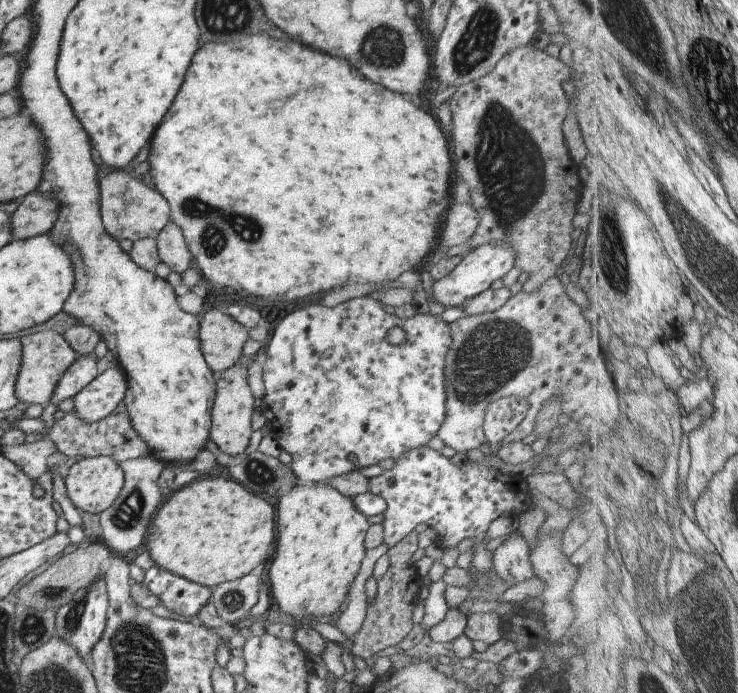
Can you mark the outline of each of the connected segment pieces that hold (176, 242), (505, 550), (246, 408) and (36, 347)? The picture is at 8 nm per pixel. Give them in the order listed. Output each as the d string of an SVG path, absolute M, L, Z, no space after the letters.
M172 220L156 236L156 244L161 262L167 264L172 272L183 274L188 269L199 272L180 226L176 226Z
M513 530L506 535L507 539L494 550L492 558L496 574L511 587L534 578L536 574L530 566L529 546L522 534Z
M236 363L216 375L216 398L211 412L210 440L216 448L230 456L244 454L252 436L252 414L254 414L254 396L248 387L248 367Z
M48 330L24 336L20 339L22 356L20 356L20 372L16 378L16 398L19 402L40 404L46 407L56 390L56 384L63 374L77 359L77 354L72 346L66 342L64 335Z

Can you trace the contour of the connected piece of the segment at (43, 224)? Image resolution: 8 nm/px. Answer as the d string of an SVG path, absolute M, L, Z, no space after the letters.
M27 194L22 204L11 214L10 230L13 240L26 240L28 236L48 232L58 220L60 204L44 194Z

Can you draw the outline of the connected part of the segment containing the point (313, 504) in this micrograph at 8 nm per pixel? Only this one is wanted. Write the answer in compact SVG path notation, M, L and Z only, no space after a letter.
M327 484L298 485L278 502L276 554L272 558L272 576L268 570L265 581L279 609L293 620L302 623L328 616L347 604L352 583L366 556L364 538L370 526L368 517L356 510L350 498Z

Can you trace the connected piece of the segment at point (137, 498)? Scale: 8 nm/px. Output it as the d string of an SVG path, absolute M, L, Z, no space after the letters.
M155 457L126 459L118 464L124 472L124 486L114 501L114 504L100 513L100 526L102 526L102 542L114 554L130 554L140 544L145 542L148 526L152 522L156 510L160 508L162 494L158 479L167 465Z

